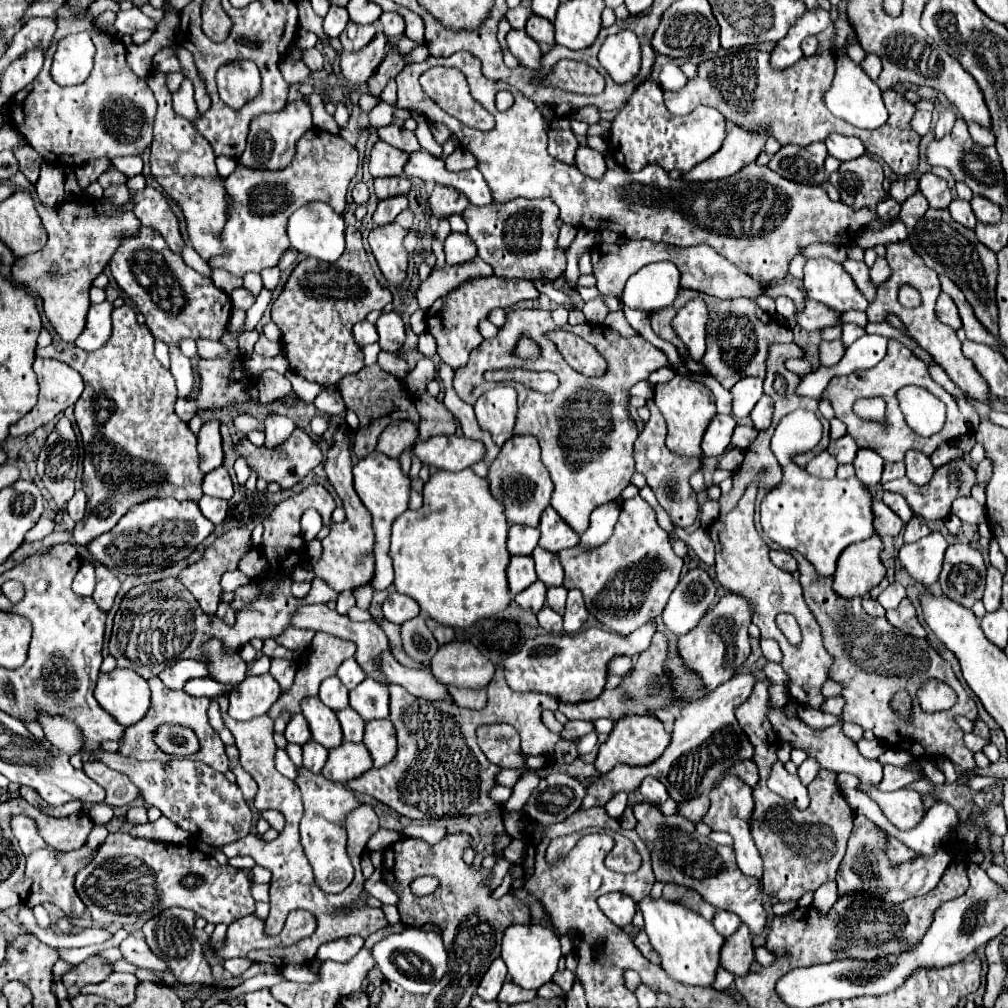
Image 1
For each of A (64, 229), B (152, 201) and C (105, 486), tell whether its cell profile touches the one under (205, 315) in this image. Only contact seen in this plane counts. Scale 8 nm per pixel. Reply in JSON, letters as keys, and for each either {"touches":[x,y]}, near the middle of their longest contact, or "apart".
{"A":{"touches":[118,244]},"B":{"touches":[163,238]},"C":{"touches":[149,331]}}

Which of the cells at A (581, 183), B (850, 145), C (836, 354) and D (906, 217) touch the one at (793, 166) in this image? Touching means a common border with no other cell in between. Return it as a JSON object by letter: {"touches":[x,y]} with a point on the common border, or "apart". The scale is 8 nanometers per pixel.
{"A":{"touches":[791,179]},"B":{"touches":[826,148]},"C":"apart","D":"apart"}

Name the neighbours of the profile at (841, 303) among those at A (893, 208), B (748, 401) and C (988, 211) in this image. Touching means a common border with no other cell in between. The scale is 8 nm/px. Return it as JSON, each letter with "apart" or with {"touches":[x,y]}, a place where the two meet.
{"A":"apart","B":"apart","C":"apart"}

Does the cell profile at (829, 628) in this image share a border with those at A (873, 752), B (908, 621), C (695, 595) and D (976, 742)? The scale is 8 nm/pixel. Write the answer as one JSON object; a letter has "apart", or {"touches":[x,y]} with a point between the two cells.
{"A":{"touches":[882,741]},"B":{"touches":[902,630]},"C":"apart","D":{"touches":[966,745]}}

